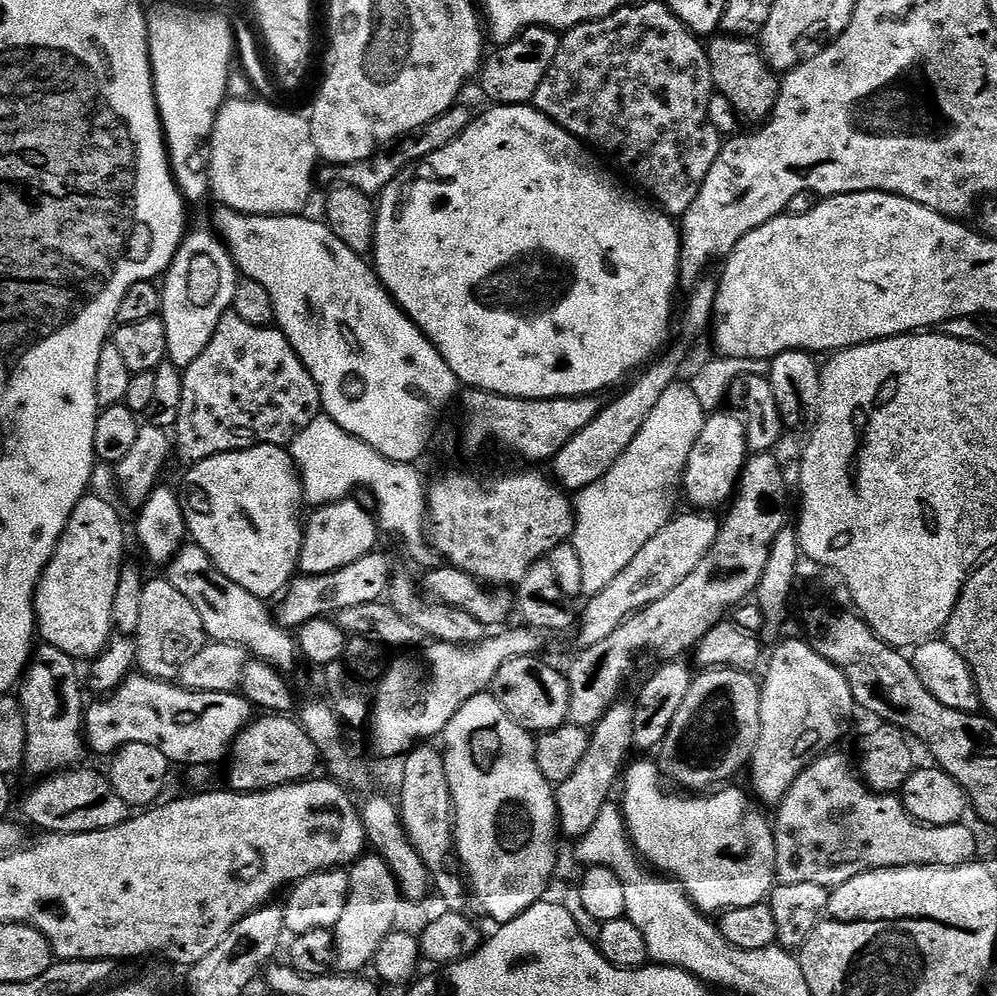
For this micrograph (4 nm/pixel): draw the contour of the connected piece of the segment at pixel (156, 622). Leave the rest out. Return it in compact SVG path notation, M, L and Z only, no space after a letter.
M167 578L160 580L149 579L142 590L142 607L138 618L138 630L134 637L136 641L136 668L145 676L153 676L156 680L175 681L180 671L202 650L206 643L202 618L198 618L198 610Z

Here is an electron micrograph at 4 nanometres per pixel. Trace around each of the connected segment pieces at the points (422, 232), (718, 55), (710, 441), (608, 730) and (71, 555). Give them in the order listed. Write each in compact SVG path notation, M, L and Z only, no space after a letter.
M492 106L489 109L488 116L482 117L481 120L479 117L478 122L471 124L457 140L450 142L447 148L438 150L433 156L429 156L426 162L417 163L414 170L401 172L399 177L384 189L382 193L384 205L381 203L376 209L376 242L374 245L376 264L374 263L374 271L380 277L380 281L384 283L384 289L392 294L396 305L424 331L424 337L432 341L438 354L442 354L442 358L450 366L450 370L454 370L456 379L461 385L468 384L464 386L472 390L493 392L495 396L512 396L515 400L570 400L577 396L596 396L603 388L614 387L627 372L635 373L641 366L647 365L650 358L657 355L656 348L663 349L665 347L664 339L667 338L668 331L672 328L672 283L680 280L680 237L674 234L673 221L666 218L663 211L640 212L638 205L624 204L623 198L616 196L615 190L608 188L607 182L600 180L599 174L592 172L590 165L584 164L583 150L585 151L585 149L578 146L577 141L554 124L549 116L539 115L532 106Z
M716 34L707 41L706 51L713 89L734 106L741 125L759 126L769 120L778 102L781 77L765 62L759 43L742 36Z
M735 411L732 412L716 412L713 416L711 413L704 421L702 434L698 434L698 442L694 442L694 450L690 450L682 477L682 492L688 495L693 509L716 510L712 508L719 504L727 505L740 482L740 472L750 455L748 430L745 421Z
M617 702L606 710L606 714L591 729L586 746L586 758L562 782L556 789L556 813L560 815L560 832L563 835L579 838L585 836L598 822L598 814L609 803L608 795L612 792L612 787L617 787L622 776L622 769L625 767L628 752L633 751L632 747L632 727L634 726L635 707L631 703Z
M91 494L83 496L78 506L74 506L70 522L64 527L36 588L39 639L80 662L99 656L114 635L114 594L120 570L126 563L124 524L114 505L112 500Z

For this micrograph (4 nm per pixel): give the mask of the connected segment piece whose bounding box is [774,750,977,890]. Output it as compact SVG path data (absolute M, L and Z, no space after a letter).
M829 750L820 756L790 786L790 790L785 794L778 807L775 809L776 820L774 816L774 835L776 837L776 879L781 884L793 884L794 882L814 882L814 886L822 886L826 889L833 889L840 884L850 882L850 878L858 878L858 874L878 870L879 868L909 868L915 864L939 864L940 867L962 866L963 864L973 863L976 856L976 836L967 828L967 823L951 824L950 826L928 827L927 824L920 824L909 816L904 809L904 801L899 795L885 794L883 792L873 792L863 779L858 775L857 769L840 753L840 750Z

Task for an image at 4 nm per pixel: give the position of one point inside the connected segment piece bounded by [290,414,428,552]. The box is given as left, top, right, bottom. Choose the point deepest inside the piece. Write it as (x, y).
(332, 463)

